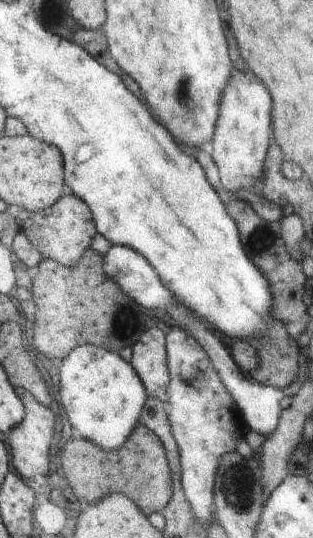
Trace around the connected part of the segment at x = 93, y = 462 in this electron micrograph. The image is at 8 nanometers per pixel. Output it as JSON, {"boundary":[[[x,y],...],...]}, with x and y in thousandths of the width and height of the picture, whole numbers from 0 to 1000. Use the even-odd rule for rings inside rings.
{"boundary":[[[450,786],[435,801],[425,816],[383,836],[335,838],[278,816],[227,816],[227,823],[208,827],[195,872],[259,931],[323,935],[355,916],[387,913],[406,924],[425,924],[425,931],[438,931],[438,939],[450,939],[476,957],[521,950],[550,935],[559,887],[537,835],[476,792]]]}

